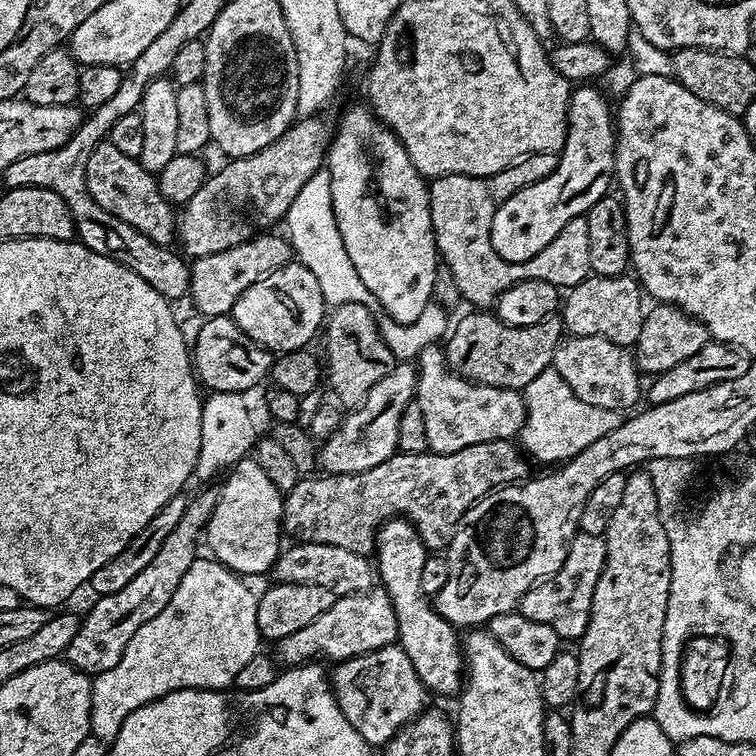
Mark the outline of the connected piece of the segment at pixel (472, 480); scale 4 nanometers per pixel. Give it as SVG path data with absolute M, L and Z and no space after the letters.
M495 440L466 446L466 450L454 454L397 451L386 462L354 474L308 474L284 496L282 528L301 544L342 546L342 550L371 557L380 527L387 520L403 518L416 527L425 548L444 550L470 506L493 488L529 479L530 471L524 460L528 461L525 453L512 440Z

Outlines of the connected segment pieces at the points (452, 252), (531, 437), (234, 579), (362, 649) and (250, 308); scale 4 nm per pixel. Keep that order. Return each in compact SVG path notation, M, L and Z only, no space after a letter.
M536 152L493 176L437 176L428 184L428 209L436 251L439 259L450 266L461 297L469 300L472 306L495 305L497 296L514 286L517 280L555 281L556 272L566 271L568 264L576 264L579 260L581 263L581 254L587 253L590 233L583 218L566 222L558 238L526 262L511 264L500 260L494 246L490 246L490 222L494 222L498 206L502 206L511 192L525 188L534 180L546 178L556 168L557 159L557 153Z
M547 368L522 390L524 398L525 417L524 424L518 433L518 440L527 455L531 454L542 462L554 464L570 457L576 456L582 450L604 438L611 430L616 430L621 425L623 415L614 408L593 406L582 401L558 374L556 368Z
M198 558L186 570L186 578L178 582L178 590L174 590L174 598L157 614L150 618L146 626L141 626L130 638L126 650L122 650L122 658L118 658L110 670L95 673L92 682L92 710L90 712L91 735L111 742L122 730L122 724L134 710L170 694L174 690L187 688L214 688L228 690L238 678L238 670L250 662L256 653L261 651L262 637L258 630L258 596L247 588L245 581L231 572L225 564L219 564L214 558Z
M373 586L367 592L338 596L334 606L330 606L326 614L314 618L310 626L302 626L302 630L294 630L294 634L286 634L286 638L275 641L274 648L281 665L295 666L315 661L317 658L332 660L331 662L349 660L382 646L390 646L397 643L397 640L398 622L391 595L383 587Z
M293 262L266 274L266 278L254 282L250 290L242 290L230 315L242 334L250 334L254 342L269 352L299 352L311 345L308 343L315 338L319 328L321 331L326 320L326 305L314 274L310 274L306 266Z

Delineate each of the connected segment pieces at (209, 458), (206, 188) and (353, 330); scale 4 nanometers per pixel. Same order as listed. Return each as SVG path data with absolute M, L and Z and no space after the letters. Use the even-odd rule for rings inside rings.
M209 391L203 397L202 438L196 459L195 479L212 480L216 475L227 473L257 447L256 420L248 409L249 397L242 392ZM220 472L220 473L219 473Z
M317 114L297 119L282 138L261 152L229 159L225 168L205 179L198 194L186 201L178 212L176 235L185 257L218 254L252 239L253 229L240 228L240 208L252 208L260 224L276 224L279 220L281 223L287 217L294 198L298 198L298 190L325 167L334 124L322 117Z
M365 304L335 305L327 317L326 332L327 328L328 364L326 360L326 384L332 387L333 394L337 396L335 399L345 409L351 410L364 401L366 394L370 394L370 390L374 390L375 384L382 382L382 378L386 378L386 374L390 374L390 370L394 370L398 361L394 354L390 354L390 346L386 346L386 342L378 330L373 309L368 308Z

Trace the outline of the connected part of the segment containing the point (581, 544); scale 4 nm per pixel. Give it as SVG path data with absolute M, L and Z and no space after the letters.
M577 531L568 541L568 553L560 569L548 579L541 580L520 599L519 612L530 618L530 622L542 622L542 626L550 626L550 630L554 630L561 641L579 641L588 625L594 586L598 586L598 574L602 574L605 562L604 537Z

